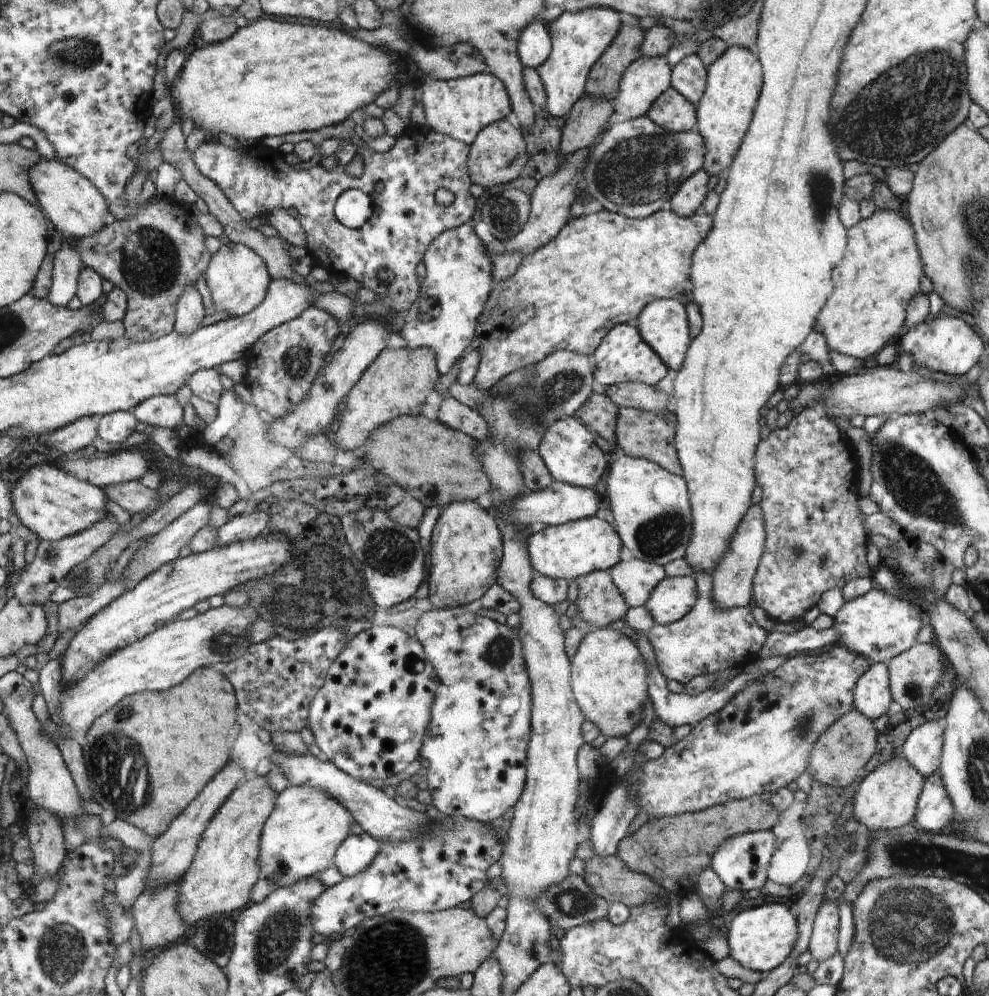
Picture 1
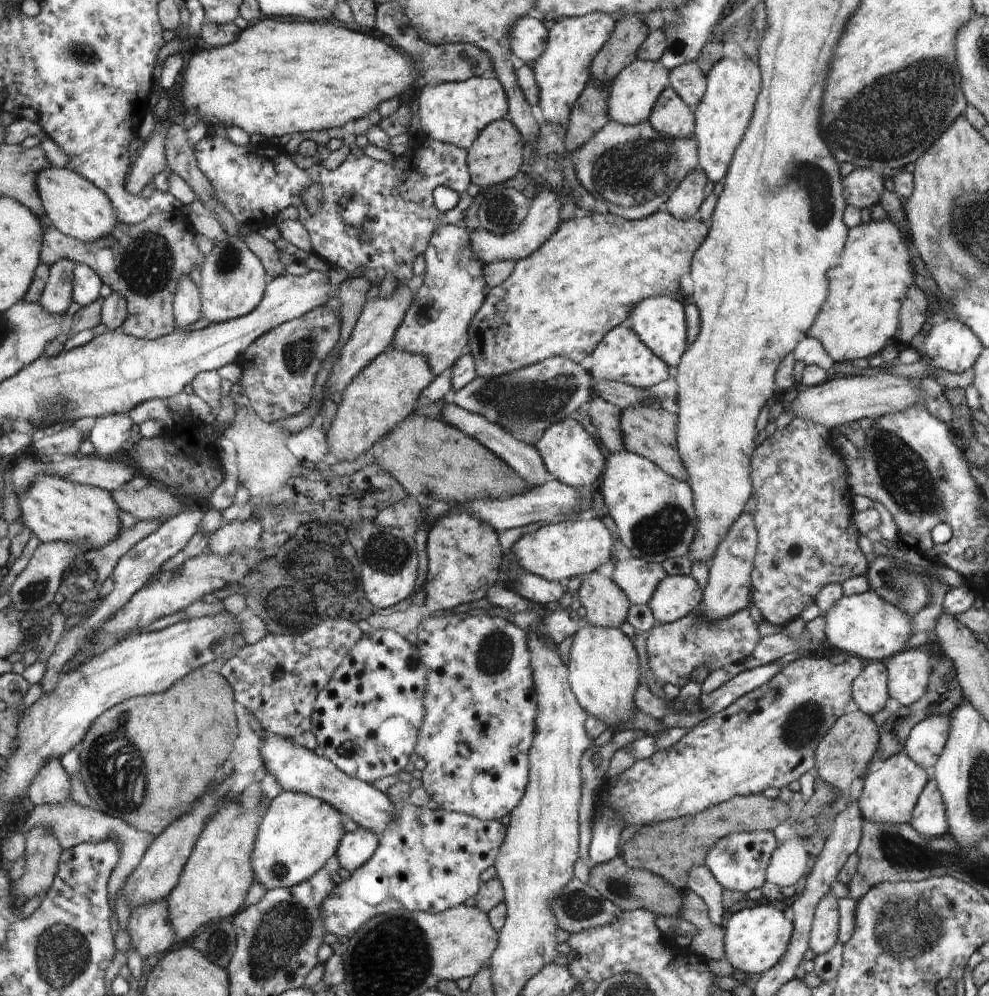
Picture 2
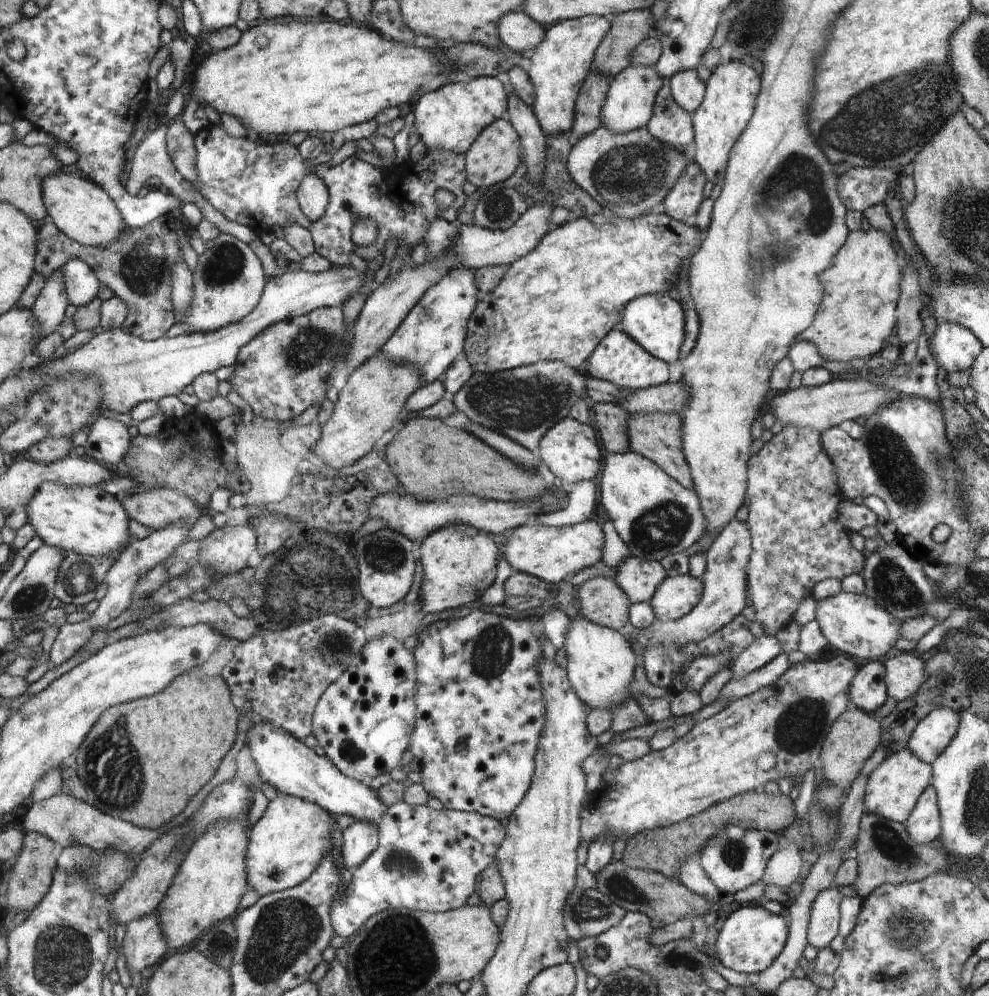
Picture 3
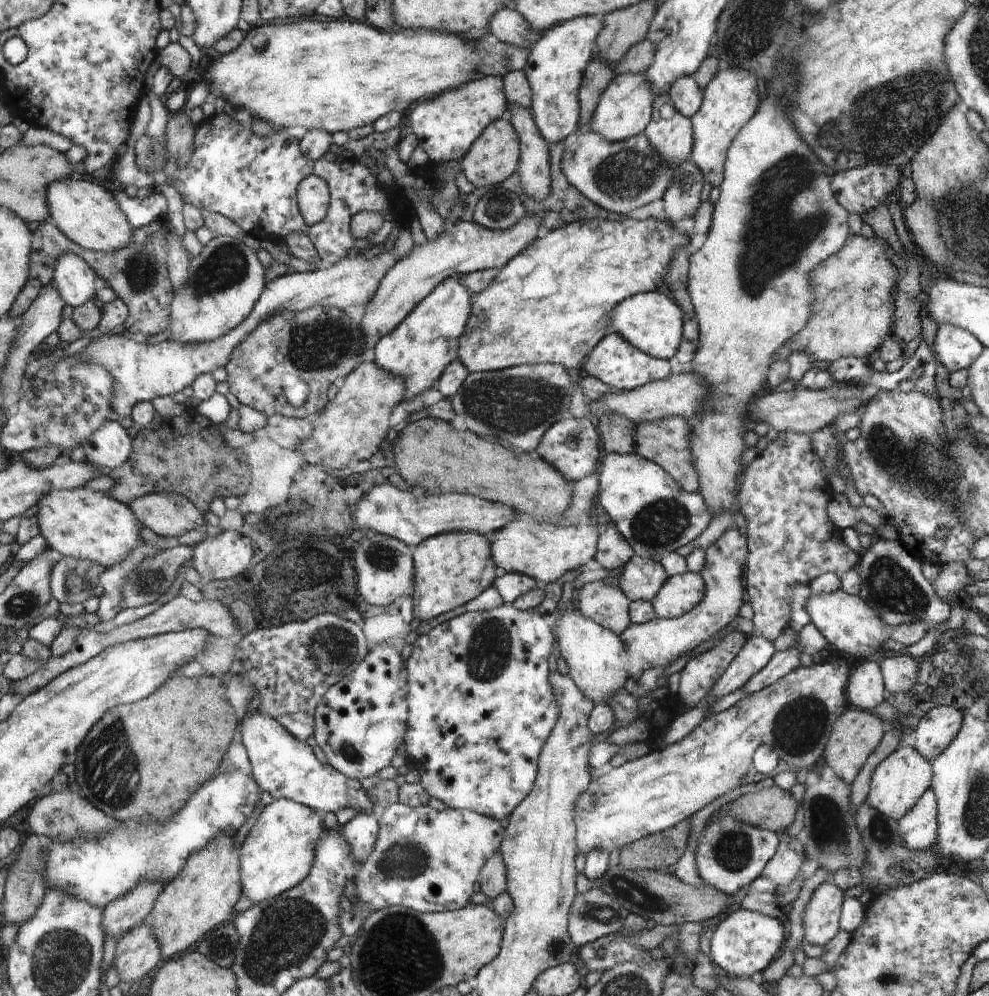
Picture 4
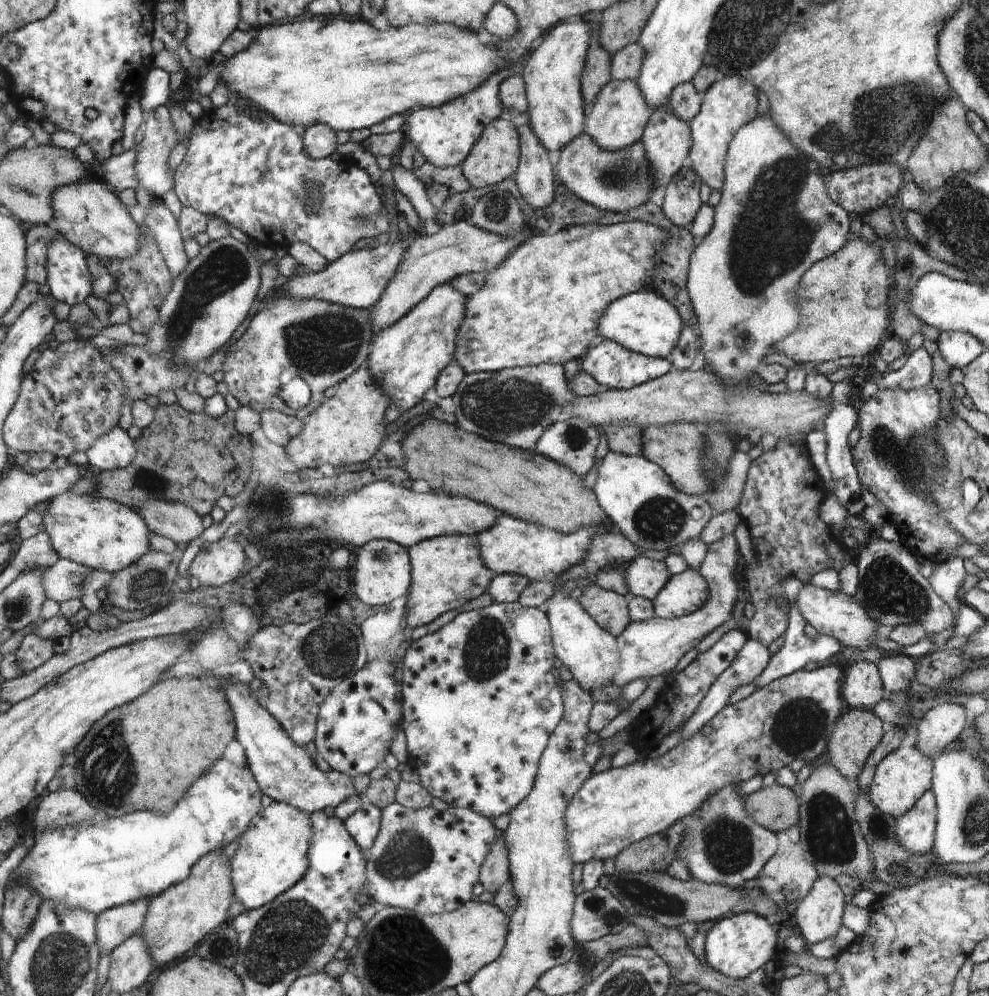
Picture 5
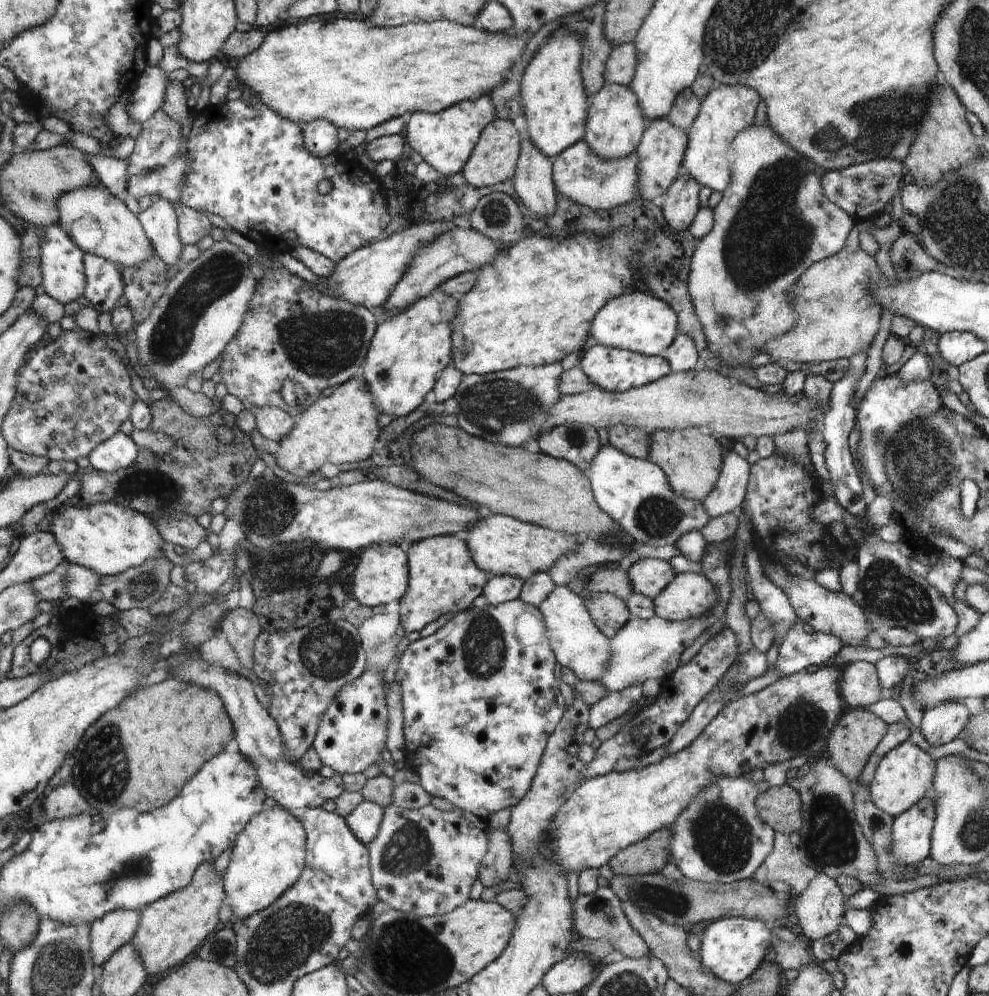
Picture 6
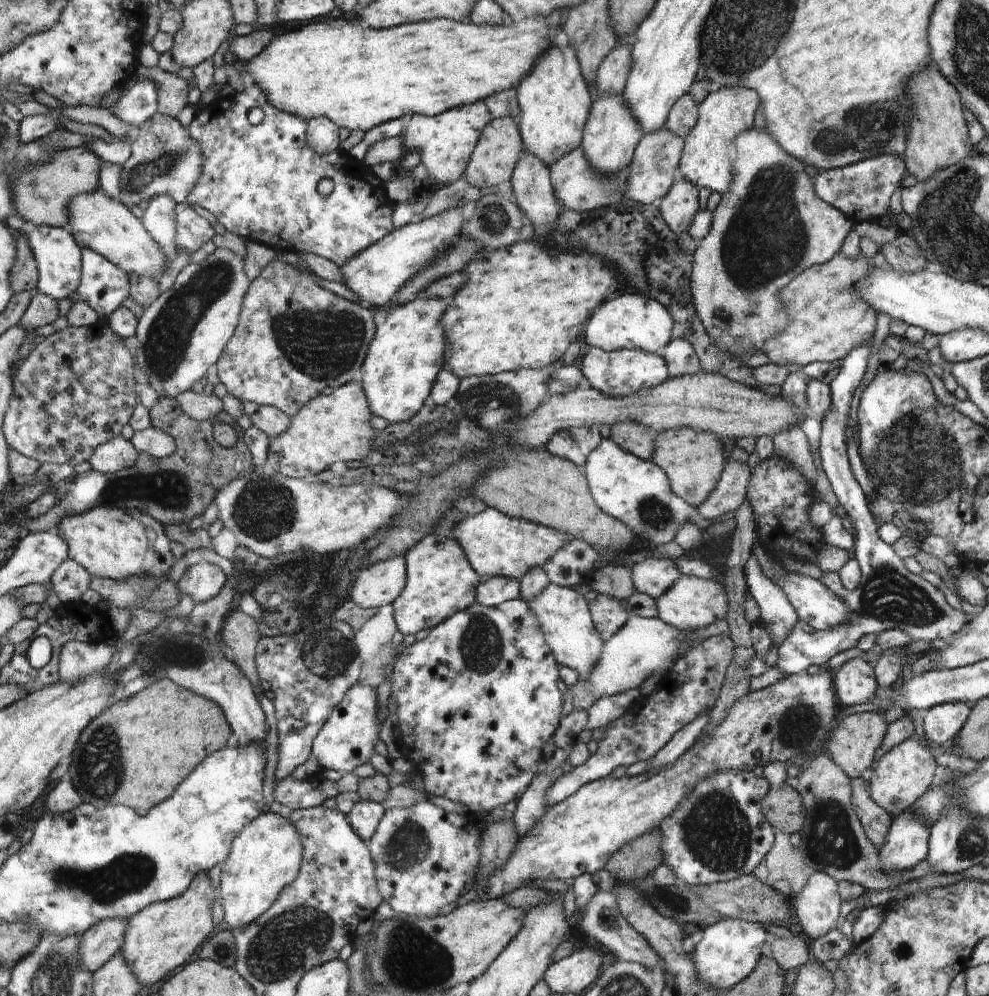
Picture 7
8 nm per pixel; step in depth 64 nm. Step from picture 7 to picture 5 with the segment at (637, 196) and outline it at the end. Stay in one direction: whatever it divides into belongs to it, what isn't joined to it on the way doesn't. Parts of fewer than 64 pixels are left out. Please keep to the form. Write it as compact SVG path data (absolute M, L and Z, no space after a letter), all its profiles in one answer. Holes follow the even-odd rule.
M658 105L652 114L652 119L645 126L642 138L643 147L649 154L651 165L658 171L659 190L666 186L669 178L676 176L688 164L688 156L693 146L691 126L684 119L678 118L669 105Z

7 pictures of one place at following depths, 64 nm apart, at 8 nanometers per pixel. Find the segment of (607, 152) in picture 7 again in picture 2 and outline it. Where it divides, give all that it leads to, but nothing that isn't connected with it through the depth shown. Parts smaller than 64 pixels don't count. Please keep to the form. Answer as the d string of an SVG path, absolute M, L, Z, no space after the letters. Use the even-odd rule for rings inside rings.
M637 59L626 69L622 69L611 85L607 113L616 122L635 125L652 116L658 97L668 89L668 69L660 61Z

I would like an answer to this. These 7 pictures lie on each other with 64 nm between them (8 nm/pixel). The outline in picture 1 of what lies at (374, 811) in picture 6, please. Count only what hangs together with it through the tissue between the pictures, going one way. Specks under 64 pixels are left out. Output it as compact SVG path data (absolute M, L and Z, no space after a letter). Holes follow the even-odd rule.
M350 834L336 852L335 867L343 877L356 877L371 865L380 851L381 844L372 835Z

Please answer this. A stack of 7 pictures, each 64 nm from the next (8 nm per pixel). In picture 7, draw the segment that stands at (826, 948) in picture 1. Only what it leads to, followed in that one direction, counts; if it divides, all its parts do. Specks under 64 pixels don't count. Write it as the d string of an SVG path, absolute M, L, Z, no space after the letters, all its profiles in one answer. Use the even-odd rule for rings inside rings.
M817 871L801 892L790 898L792 909L807 939L817 939L837 927L840 916L840 883Z

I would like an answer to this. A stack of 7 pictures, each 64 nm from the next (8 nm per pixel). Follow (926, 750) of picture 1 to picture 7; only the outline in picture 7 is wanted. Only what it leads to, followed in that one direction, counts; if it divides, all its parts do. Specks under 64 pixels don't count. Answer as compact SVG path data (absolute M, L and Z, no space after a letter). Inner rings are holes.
M963 702L937 704L923 712L923 725L920 730L927 740L942 746L957 737L971 712L971 708Z

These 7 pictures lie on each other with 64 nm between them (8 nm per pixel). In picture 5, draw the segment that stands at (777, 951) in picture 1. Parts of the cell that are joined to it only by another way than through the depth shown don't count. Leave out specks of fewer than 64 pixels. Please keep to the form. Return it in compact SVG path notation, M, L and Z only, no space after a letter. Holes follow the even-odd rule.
M752 912L736 913L734 916L730 914L728 918L720 919L705 937L705 954L708 966L727 977L740 980L746 979L746 976L752 974L754 970L762 968L774 956L774 950L778 946L778 930L774 930L772 924L768 924L766 917Z

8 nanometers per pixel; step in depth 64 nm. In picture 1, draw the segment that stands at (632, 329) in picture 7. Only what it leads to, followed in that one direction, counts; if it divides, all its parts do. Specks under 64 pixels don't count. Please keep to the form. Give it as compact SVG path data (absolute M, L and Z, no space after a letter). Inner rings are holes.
M658 299L647 305L635 325L645 341L664 360L665 365L670 370L679 371L692 344L686 303L678 299Z

